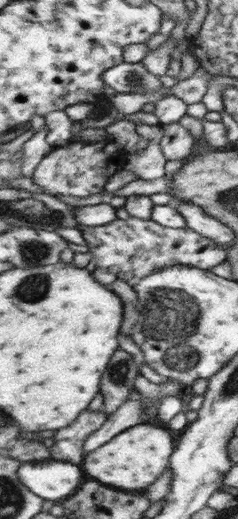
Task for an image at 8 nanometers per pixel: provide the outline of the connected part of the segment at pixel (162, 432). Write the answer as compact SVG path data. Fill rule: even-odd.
M138 423L130 430L118 434L100 450L88 454L84 470L108 486L124 488L124 491L145 492L148 486L154 484L156 478L169 467L174 453L174 438L165 426L159 423Z

